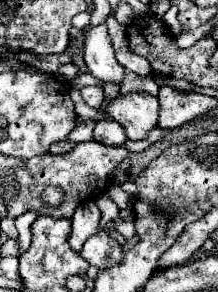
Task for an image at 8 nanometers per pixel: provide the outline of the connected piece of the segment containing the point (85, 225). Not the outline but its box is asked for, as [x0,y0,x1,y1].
[70,203,100,251]

